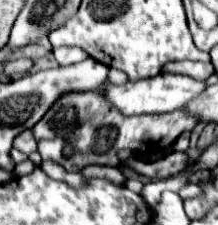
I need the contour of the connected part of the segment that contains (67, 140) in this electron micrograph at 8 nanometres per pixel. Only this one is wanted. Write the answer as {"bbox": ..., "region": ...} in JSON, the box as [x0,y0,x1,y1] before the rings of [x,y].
{"bbox":[32,90,200,172],"region":[[[90,90],[68,92],[58,98],[32,130],[42,160],[54,160],[62,164],[68,172],[78,172],[90,164],[120,166],[120,150],[132,150],[136,154],[154,152],[154,156],[164,154],[182,132],[192,132],[198,124],[200,118],[184,110],[166,114],[126,116],[120,114],[120,110],[116,110],[116,106],[112,106],[104,98],[102,90]]]}

